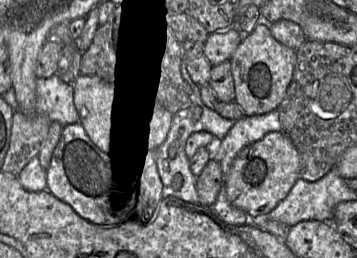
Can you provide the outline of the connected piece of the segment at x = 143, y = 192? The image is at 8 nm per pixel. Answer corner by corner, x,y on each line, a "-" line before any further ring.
80,123
63,127
46,170
46,180
48,191
94,224
128,219
136,228
142,228
152,219
162,201
163,184
151,169
149,157
104,153
91,141

